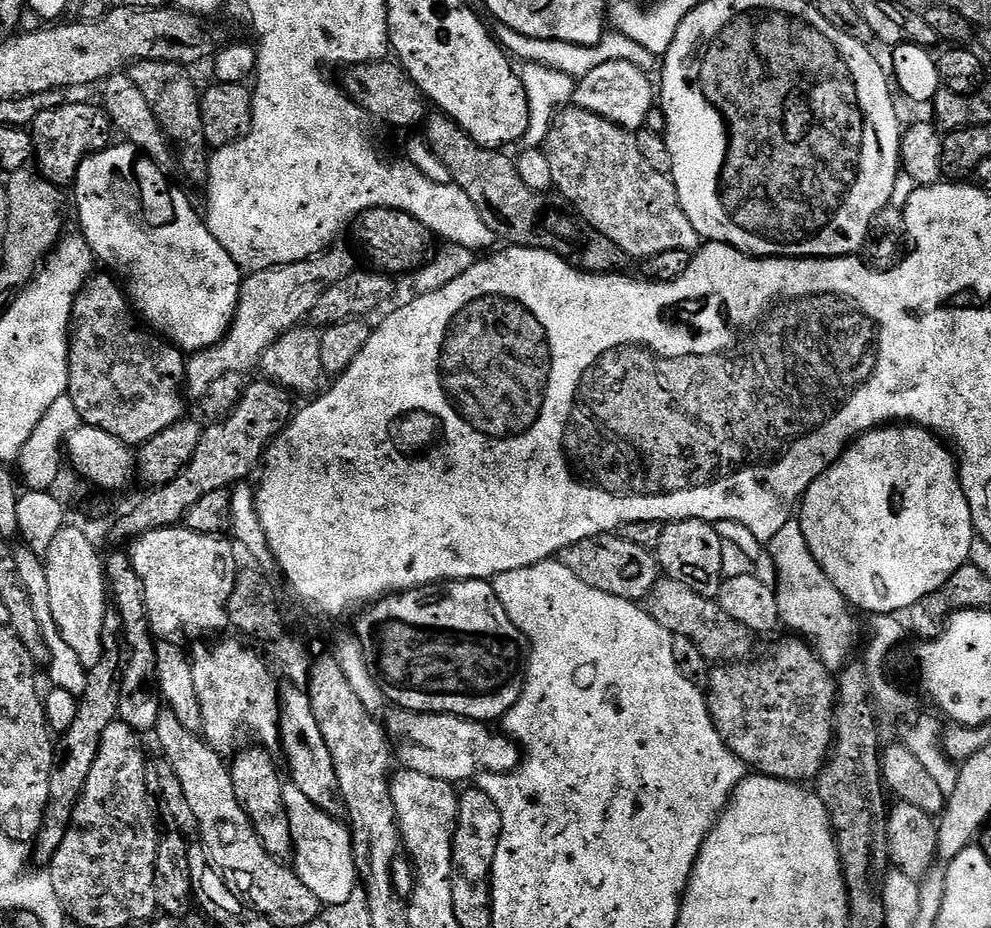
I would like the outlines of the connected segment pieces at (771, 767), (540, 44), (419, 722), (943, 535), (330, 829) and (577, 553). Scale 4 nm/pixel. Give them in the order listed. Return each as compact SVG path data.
M788 639L792 640L774 645L765 660L724 662L713 667L716 669L706 687L708 712L722 742L753 773L812 782L832 751L838 684L809 641Z
M501 27L501 32L497 33L497 39L504 50L511 55L515 54L522 58L521 61L527 63L537 63L562 71L575 79L581 80L588 76L598 66L604 66L606 62L629 61L631 65L636 65L646 73L653 73L659 65L660 58L652 52L644 49L638 42L618 31L607 31L603 38L596 44L584 47L581 44L562 42L554 39L530 38L529 35L518 34L513 28Z
M392 710L387 713L386 731L388 739L394 745L395 755L405 769L418 774L430 774L430 778L457 782L468 780L477 775L481 770L489 772L514 772L520 766L522 753L513 741L499 731L488 733L483 723L466 720L462 716L445 716L434 712L405 712Z
M881 426L857 436L845 447L844 453L828 467L828 471L822 473L809 486L808 493L799 505L798 519L813 558L822 566L830 582L834 582L836 589L844 595L844 599L853 609L861 608L866 612L865 614L871 615L904 614L922 598L934 594L961 566L969 563L971 544L974 539L972 511L968 505L968 494L962 483L961 473L958 471L957 457L941 437L919 426Z
M285 783L283 802L287 806L287 816L291 820L294 870L302 882L306 883L321 905L344 904L358 886L359 876L354 862L351 829L335 816L326 814L314 805L294 783Z
M619 534L591 536L582 542L574 542L574 546L564 549L562 562L574 570L574 574L578 574L586 586L594 586L606 594L614 594L633 602L647 601L650 590L662 575L653 549L634 546L634 542L626 542L626 538Z

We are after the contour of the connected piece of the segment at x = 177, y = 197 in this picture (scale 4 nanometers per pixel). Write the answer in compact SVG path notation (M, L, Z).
M119 142L103 148L100 152L93 152L91 156L85 158L80 167L79 174L76 175L74 191L76 191L76 208L80 211L79 231L87 238L88 245L92 248L92 255L99 263L101 260L102 263L109 264L113 268L109 268L113 273L119 274L121 277L124 275L128 279L126 292L130 297L133 309L138 313L139 319L149 329L152 329L166 340L173 342L188 354L196 354L219 344L231 328L232 319L236 317L236 308L240 305L242 269L240 265L234 262L234 258L230 253L220 245L218 238L214 238L214 234L202 219L201 213L199 216L196 213L195 206L188 201L187 194L180 188L168 189L167 174L150 157L143 156L132 144L119 144Z

